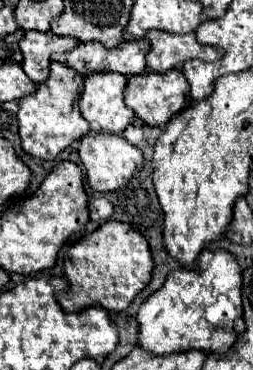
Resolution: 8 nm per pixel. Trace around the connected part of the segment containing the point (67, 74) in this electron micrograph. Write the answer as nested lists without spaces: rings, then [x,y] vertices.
[[[57,61],[51,63],[49,79],[37,87],[35,95],[19,101],[19,137],[25,153],[43,161],[53,161],[61,151],[89,131],[89,123],[85,123],[85,117],[79,113],[81,87],[83,77],[77,75],[77,71]]]

